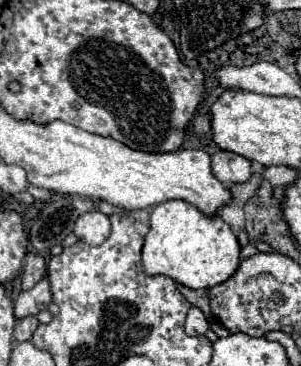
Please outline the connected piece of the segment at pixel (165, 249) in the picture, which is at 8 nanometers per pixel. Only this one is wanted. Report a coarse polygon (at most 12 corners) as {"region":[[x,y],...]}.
{"region":[[187,201],[155,205],[143,271],[189,289],[227,281],[239,241]]}

